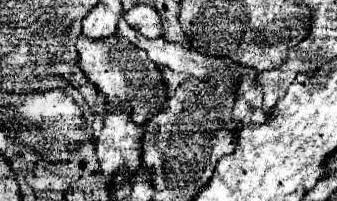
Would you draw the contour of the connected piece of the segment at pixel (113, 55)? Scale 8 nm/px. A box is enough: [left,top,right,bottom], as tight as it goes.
[77,34,167,124]

